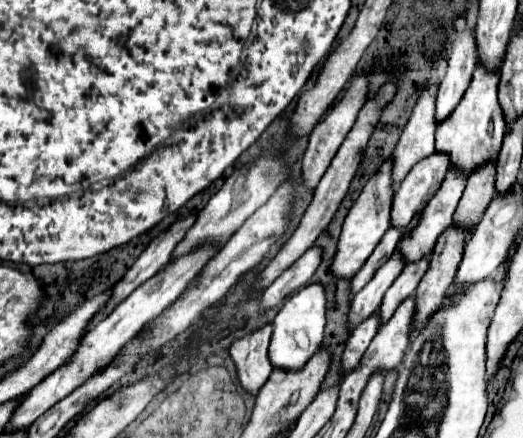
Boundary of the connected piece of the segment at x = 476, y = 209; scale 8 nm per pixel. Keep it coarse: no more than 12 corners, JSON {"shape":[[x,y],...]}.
{"shape":[[496,166],[476,170],[454,212],[458,226],[478,226],[494,198]]}

